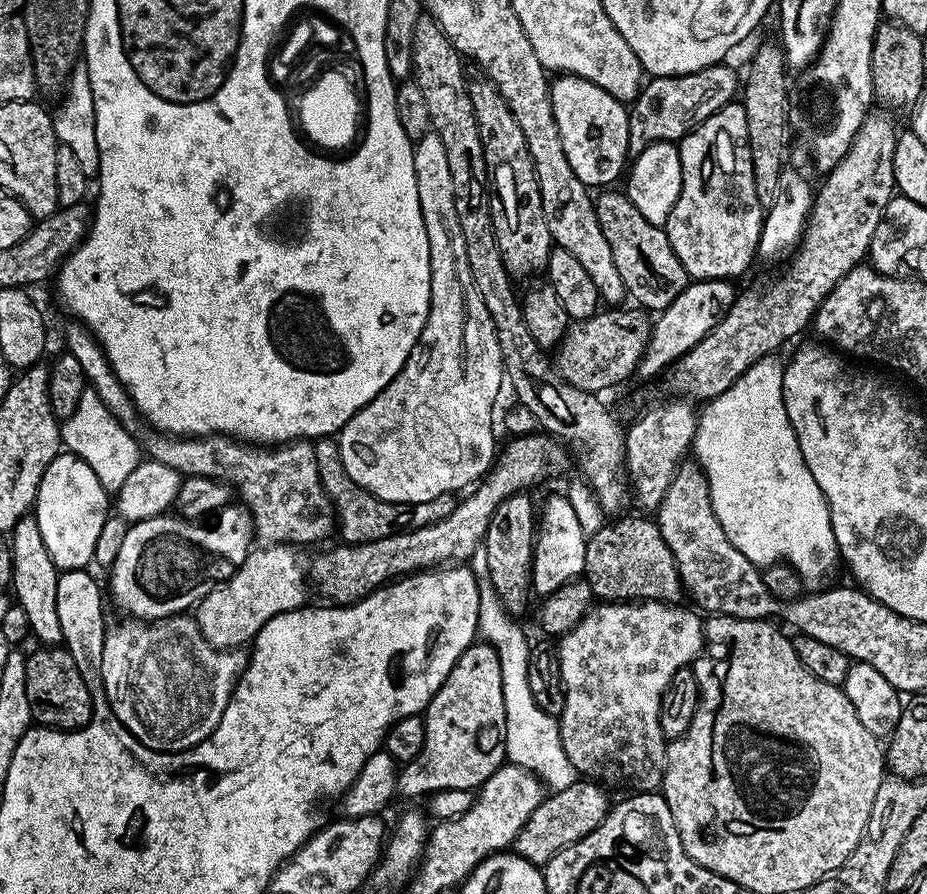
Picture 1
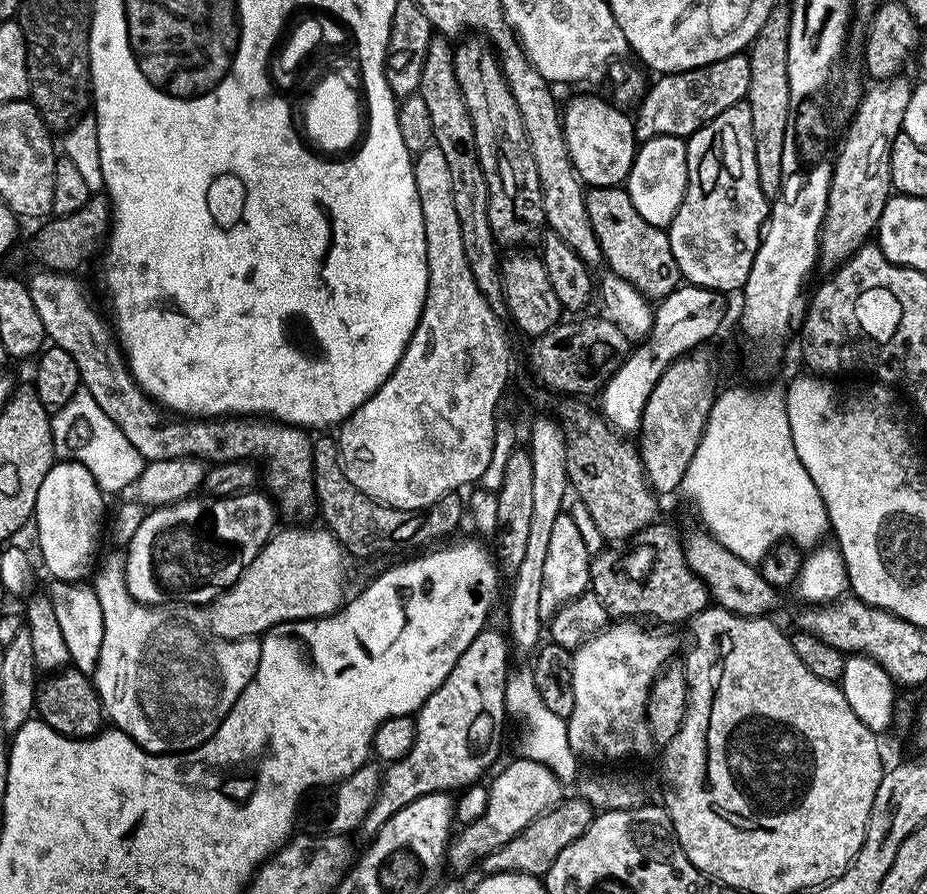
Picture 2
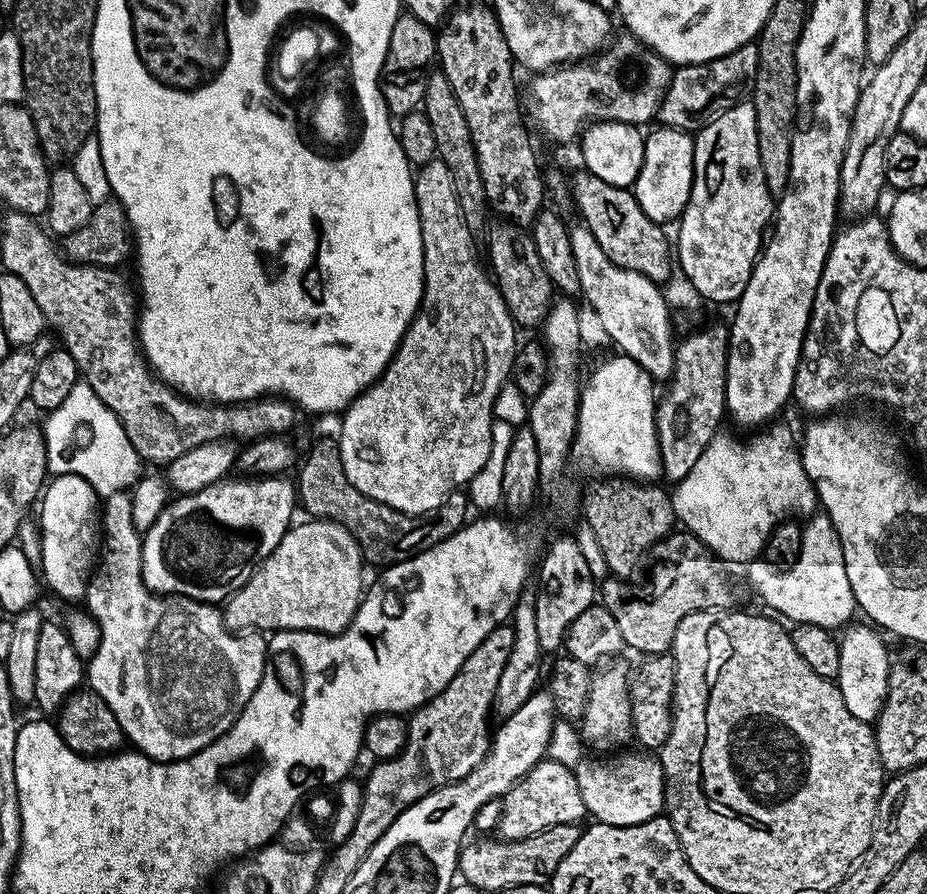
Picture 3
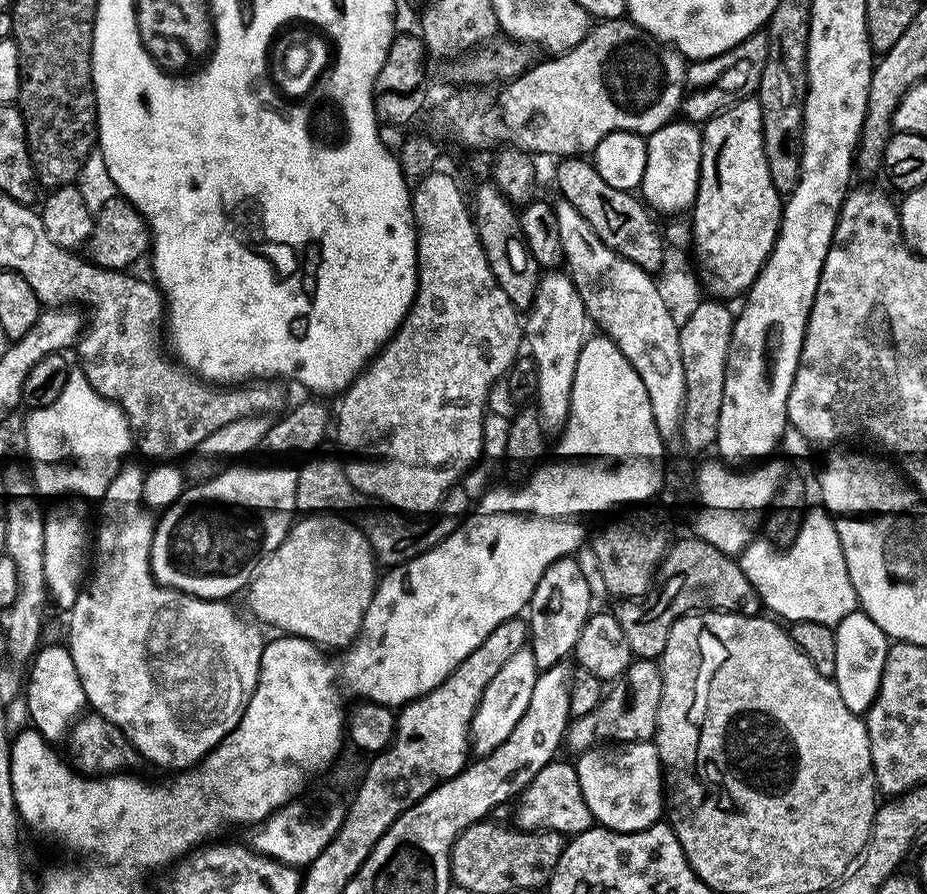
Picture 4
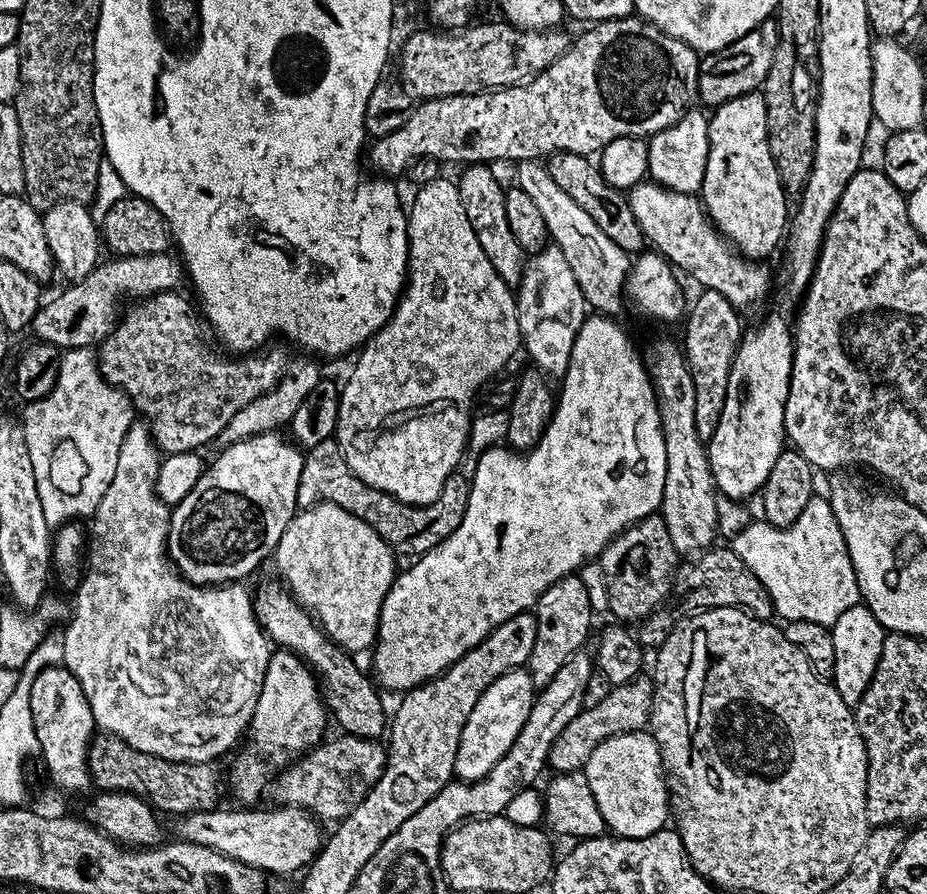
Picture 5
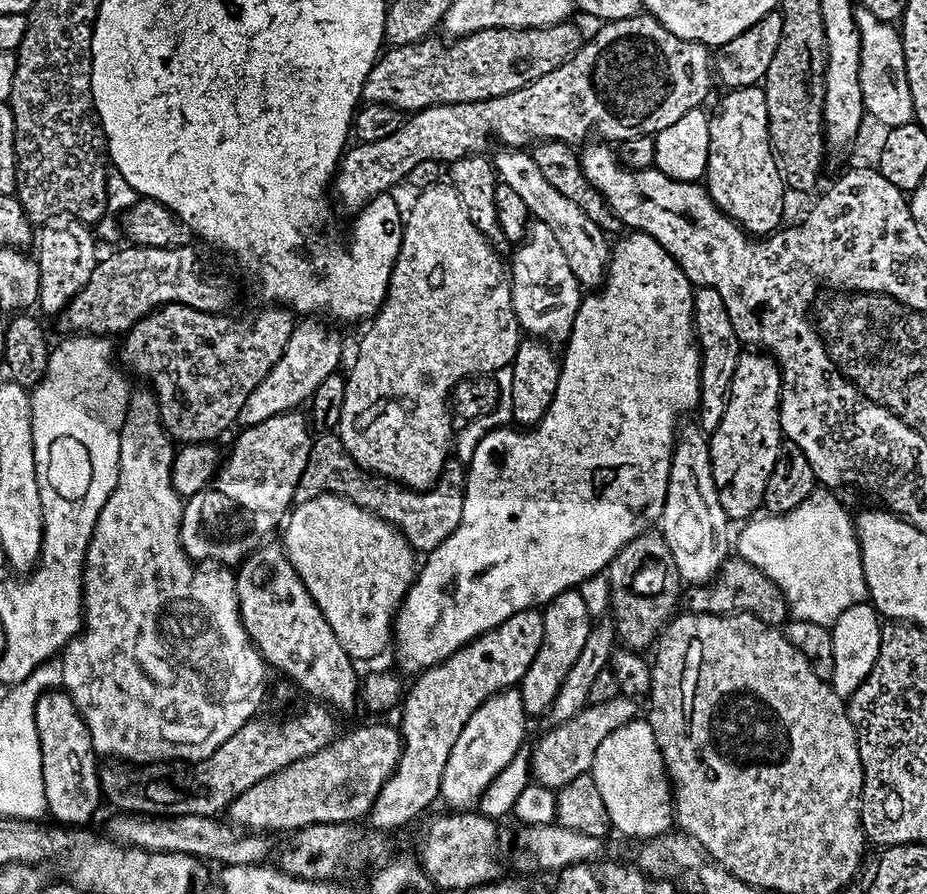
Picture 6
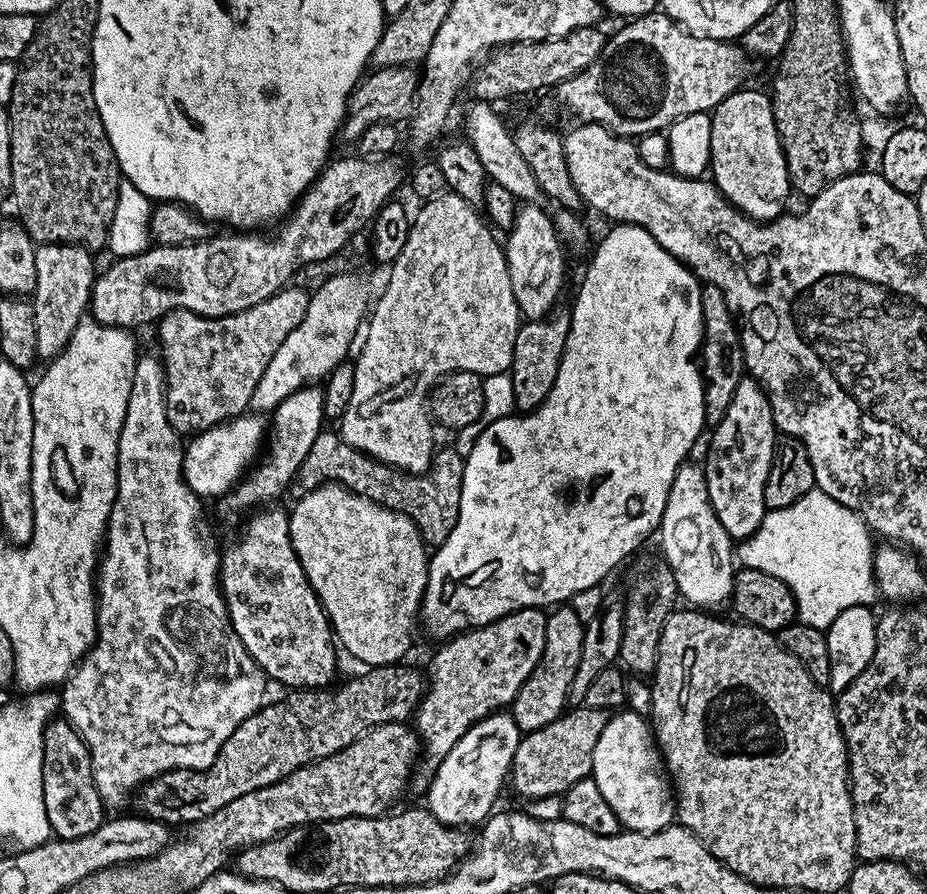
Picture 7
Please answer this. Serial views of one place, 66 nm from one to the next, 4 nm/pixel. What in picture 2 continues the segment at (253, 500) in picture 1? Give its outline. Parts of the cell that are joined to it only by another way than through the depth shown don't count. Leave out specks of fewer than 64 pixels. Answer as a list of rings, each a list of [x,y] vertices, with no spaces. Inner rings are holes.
[[[40,270],[33,280],[27,281],[30,298],[34,298],[38,318],[42,318],[45,337],[74,358],[83,391],[98,402],[106,418],[110,418],[110,422],[114,422],[114,426],[126,434],[130,446],[134,446],[145,461],[178,459],[181,456],[196,457],[205,462],[268,460],[268,465],[262,468],[262,480],[268,483],[267,491],[279,515],[283,519],[285,516],[288,522],[298,522],[301,516],[314,512],[313,437],[305,429],[279,422],[247,424],[244,418],[177,418],[166,414],[165,409],[149,398],[132,377],[117,337],[92,309],[76,278],[72,274]]]

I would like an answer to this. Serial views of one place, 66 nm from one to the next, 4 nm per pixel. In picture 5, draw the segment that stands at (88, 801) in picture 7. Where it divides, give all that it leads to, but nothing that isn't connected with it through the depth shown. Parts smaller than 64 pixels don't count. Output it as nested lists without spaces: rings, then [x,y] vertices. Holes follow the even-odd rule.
[[[53,666],[40,671],[38,678],[34,678],[34,686],[30,686],[30,714],[34,718],[38,756],[44,759],[44,768],[48,771],[53,786],[64,792],[89,791],[92,788],[92,779],[88,773],[88,745],[91,744],[97,727],[94,714],[90,710],[90,702],[72,671],[63,666]]]

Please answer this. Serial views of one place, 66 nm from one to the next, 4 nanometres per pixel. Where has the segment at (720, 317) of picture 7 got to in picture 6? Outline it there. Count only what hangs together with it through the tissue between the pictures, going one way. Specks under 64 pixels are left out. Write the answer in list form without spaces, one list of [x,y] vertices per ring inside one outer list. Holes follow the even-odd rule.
[[[697,287],[692,293],[692,327],[694,340],[700,349],[700,402],[698,423],[705,434],[718,430],[722,414],[726,414],[726,402],[734,378],[734,370],[742,355],[742,336],[737,325],[730,320],[726,302],[718,290]]]

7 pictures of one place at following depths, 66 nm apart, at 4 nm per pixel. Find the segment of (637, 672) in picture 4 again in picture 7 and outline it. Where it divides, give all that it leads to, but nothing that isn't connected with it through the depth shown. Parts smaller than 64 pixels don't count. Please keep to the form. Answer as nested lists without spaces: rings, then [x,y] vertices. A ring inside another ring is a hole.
[[[583,706],[574,708],[565,711],[559,720],[550,722],[550,726],[537,732],[529,732],[521,739],[512,759],[512,772],[525,776],[529,784],[518,785],[516,788],[518,795],[528,795],[529,801],[555,796],[573,780],[585,779],[590,768],[592,751],[602,730],[608,725],[610,716],[602,710],[590,710]]]

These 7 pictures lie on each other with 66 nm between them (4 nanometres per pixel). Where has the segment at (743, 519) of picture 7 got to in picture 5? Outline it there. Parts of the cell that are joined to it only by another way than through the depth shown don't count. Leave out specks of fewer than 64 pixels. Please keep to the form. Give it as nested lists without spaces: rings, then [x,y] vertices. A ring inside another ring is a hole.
[[[772,312],[753,332],[745,331],[736,347],[734,362],[730,366],[730,382],[726,382],[726,406],[722,406],[722,418],[718,418],[718,430],[706,442],[708,461],[717,493],[732,500],[755,497],[763,488],[778,454],[785,451],[784,411],[792,377],[792,350],[794,324],[784,312]]]

